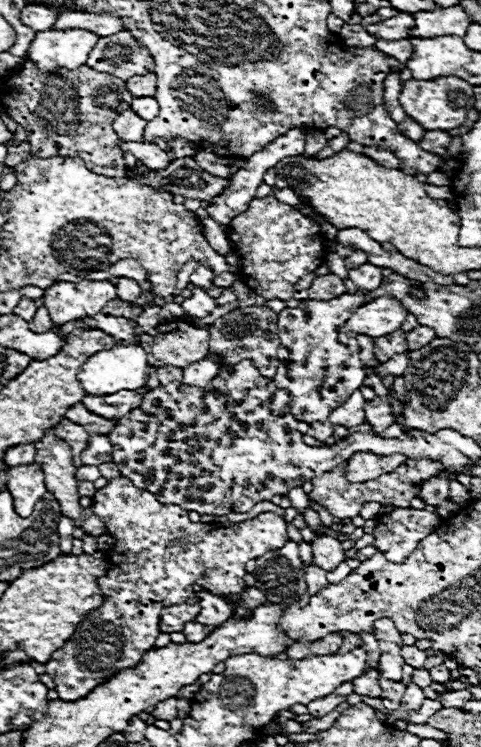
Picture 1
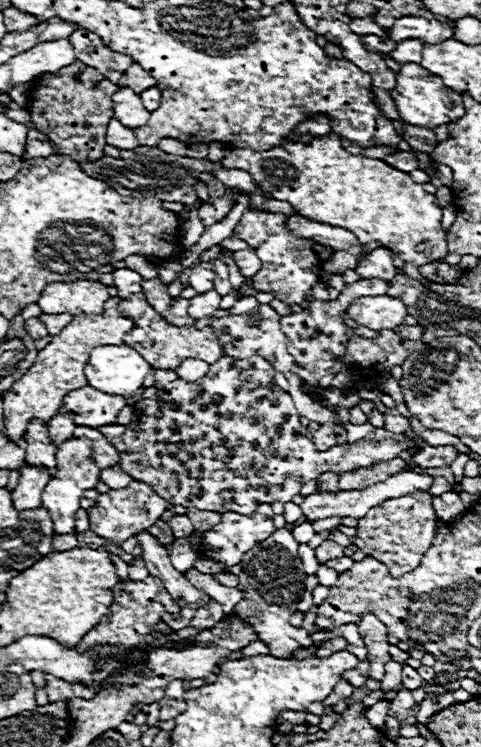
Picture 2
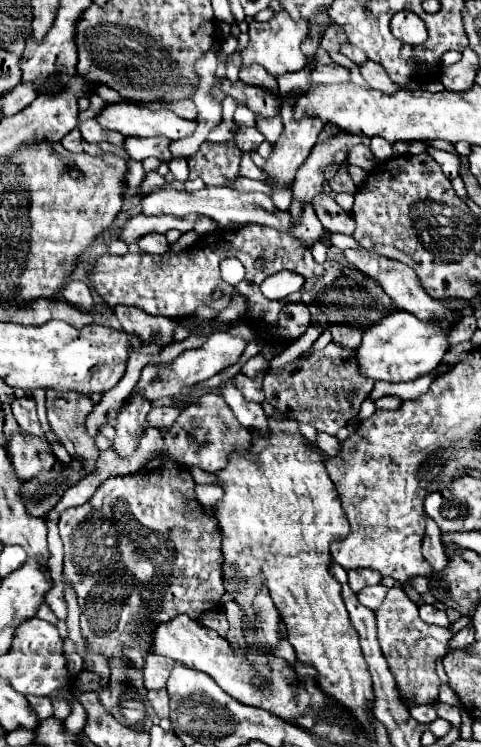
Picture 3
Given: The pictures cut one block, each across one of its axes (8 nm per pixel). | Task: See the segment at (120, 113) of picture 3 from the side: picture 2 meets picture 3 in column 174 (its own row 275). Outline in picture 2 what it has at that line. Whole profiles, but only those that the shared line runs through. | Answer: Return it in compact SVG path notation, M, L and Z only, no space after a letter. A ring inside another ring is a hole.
M120 268L114 272L114 286L118 288L118 296L120 298L128 298L130 294L138 294L142 292L140 288L140 274L128 268Z

